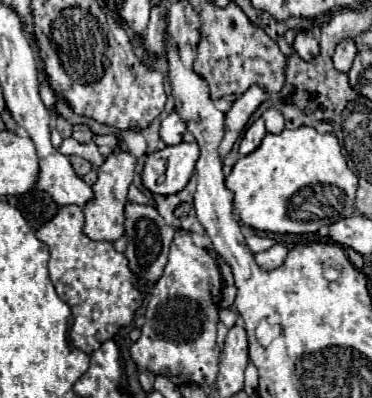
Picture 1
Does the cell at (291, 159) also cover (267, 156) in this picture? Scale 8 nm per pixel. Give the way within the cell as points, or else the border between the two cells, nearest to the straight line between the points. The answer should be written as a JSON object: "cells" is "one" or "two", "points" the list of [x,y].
{"cells":"one","points":[[282,163]]}

